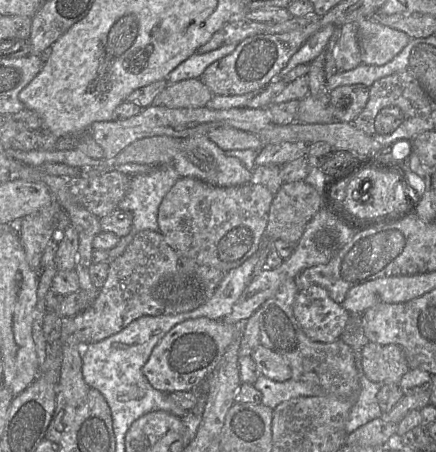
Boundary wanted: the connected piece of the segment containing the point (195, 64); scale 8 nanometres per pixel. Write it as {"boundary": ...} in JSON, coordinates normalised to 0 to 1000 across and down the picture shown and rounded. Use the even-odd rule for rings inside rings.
{"boundary":[[[523,97],[475,117],[447,117],[399,150],[381,177],[388,186],[397,186],[438,173],[459,173],[479,144],[532,117],[541,102],[544,97]]]}

